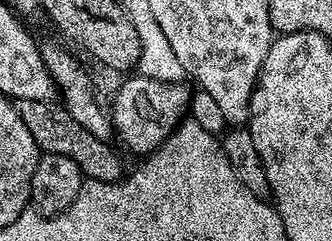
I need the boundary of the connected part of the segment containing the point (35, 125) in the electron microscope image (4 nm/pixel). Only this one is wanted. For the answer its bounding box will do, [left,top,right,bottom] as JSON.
[16,99,126,183]

